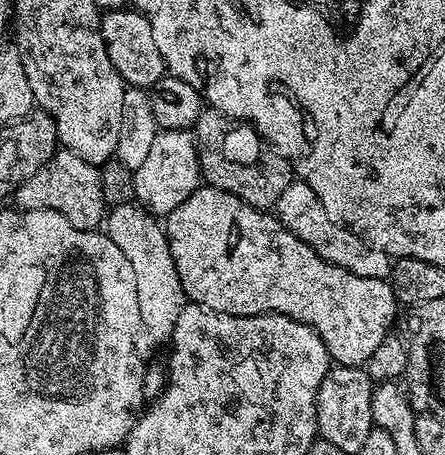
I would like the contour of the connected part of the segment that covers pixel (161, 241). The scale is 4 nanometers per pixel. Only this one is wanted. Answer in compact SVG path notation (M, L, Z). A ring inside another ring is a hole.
M128 203L114 206L106 214L105 232L109 239L113 239L113 243L117 243L117 248L125 254L125 259L129 259L133 267L133 276L137 282L137 311L139 312L139 329L135 333L135 342L139 356L144 359L150 358L151 348L154 345L166 346L170 342L171 332L177 323L177 315L181 315L185 304L181 279L177 275L177 267L173 263L173 255L167 242L167 230L164 222L155 214L148 213L138 203Z

